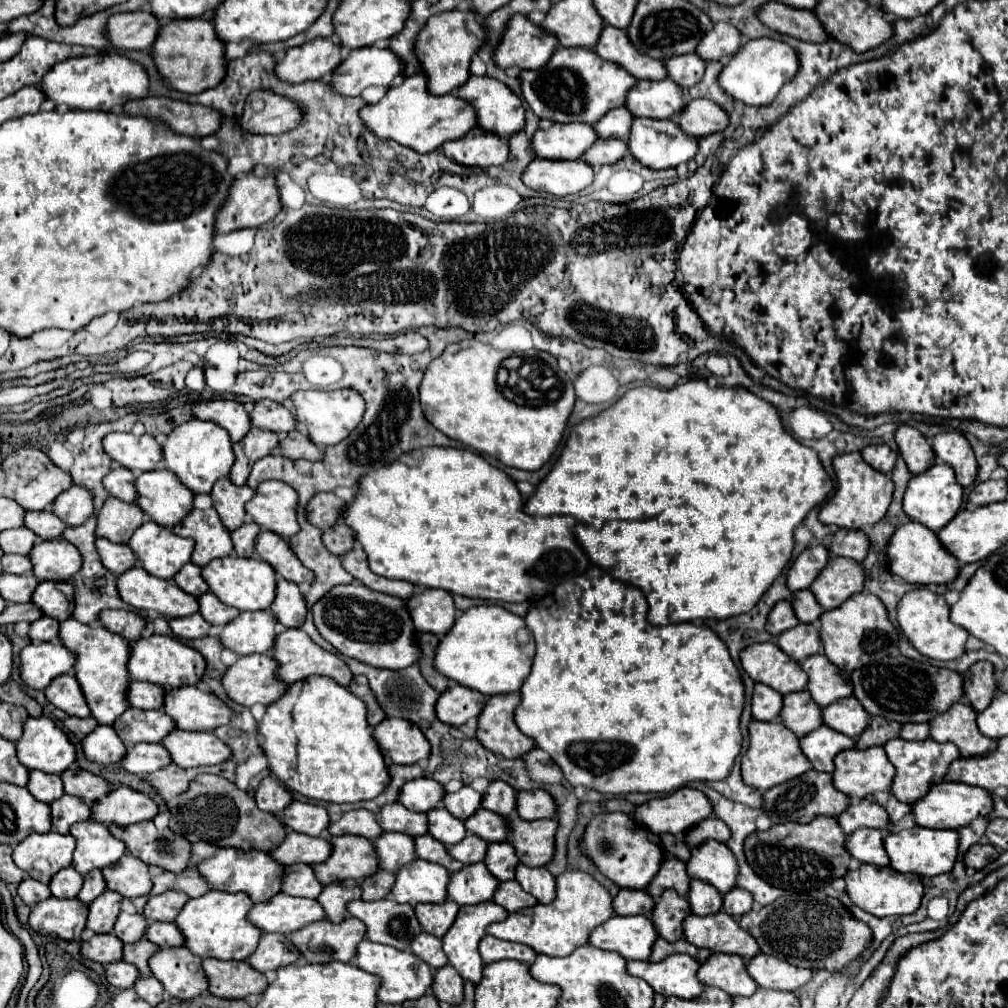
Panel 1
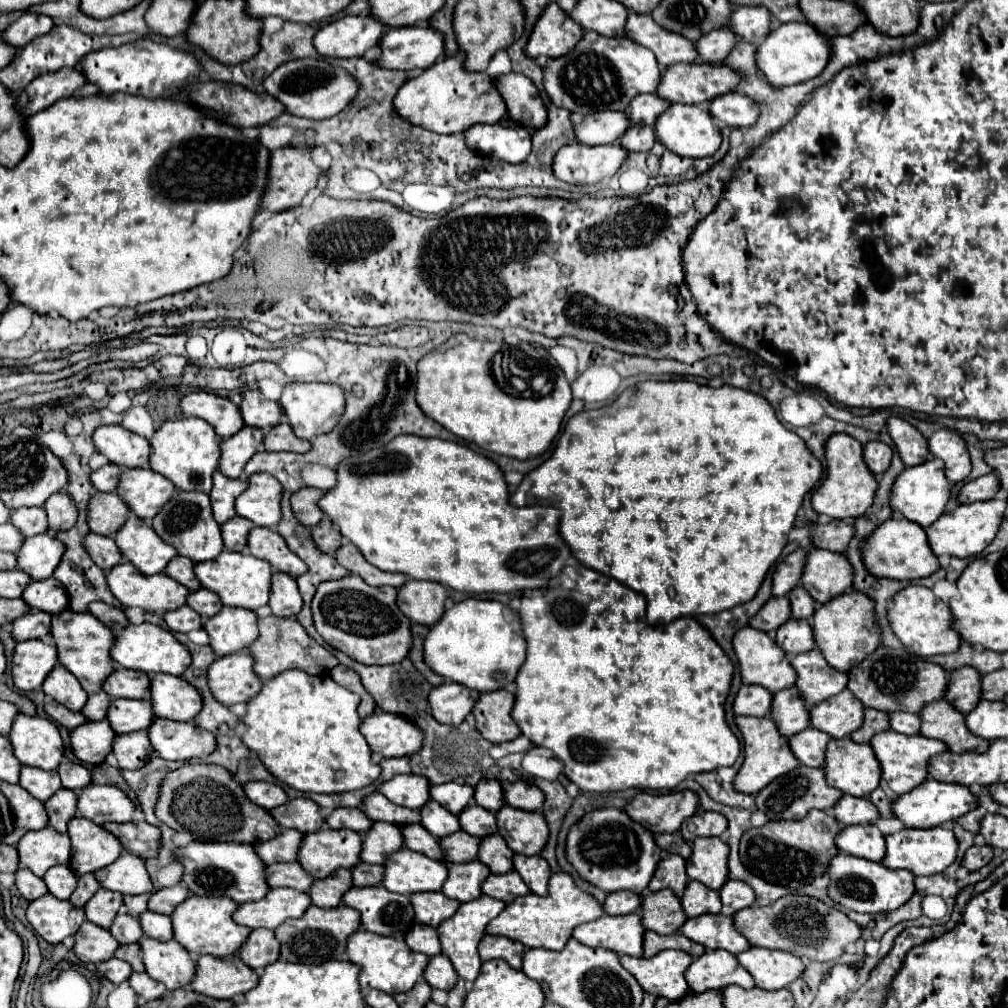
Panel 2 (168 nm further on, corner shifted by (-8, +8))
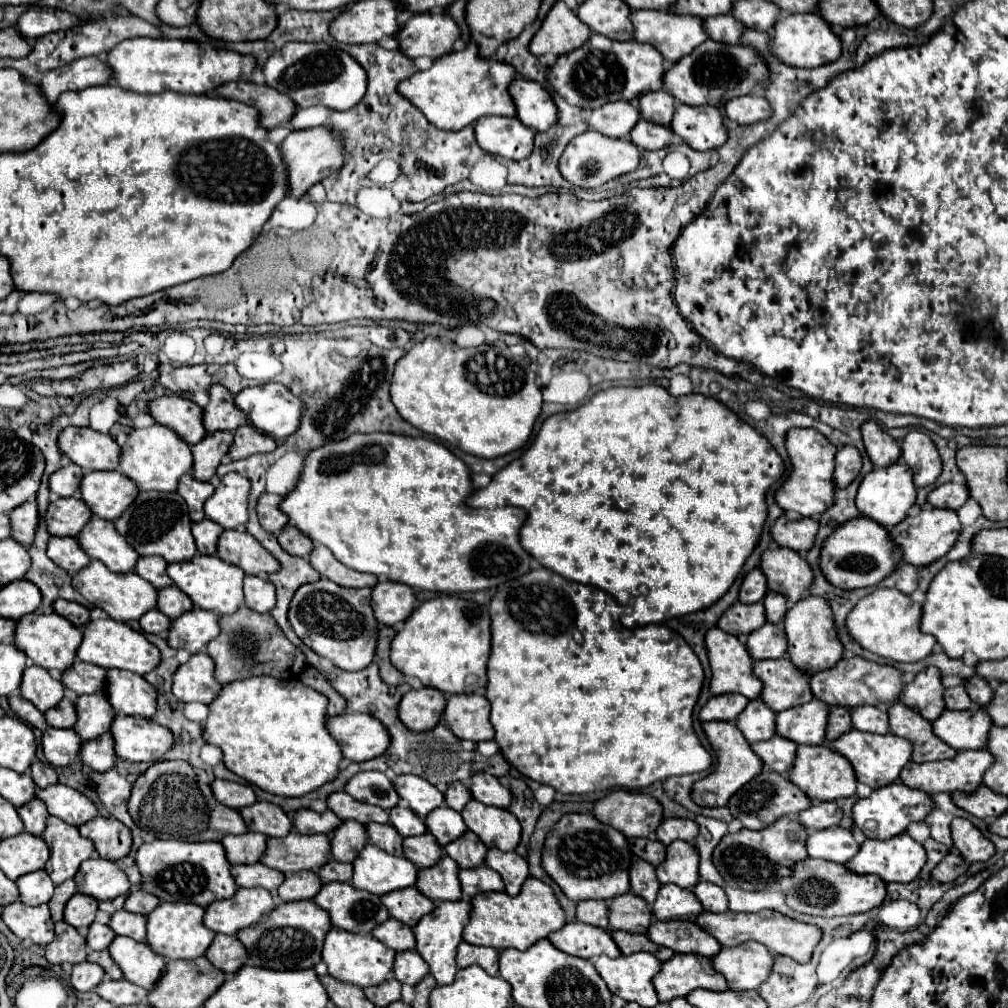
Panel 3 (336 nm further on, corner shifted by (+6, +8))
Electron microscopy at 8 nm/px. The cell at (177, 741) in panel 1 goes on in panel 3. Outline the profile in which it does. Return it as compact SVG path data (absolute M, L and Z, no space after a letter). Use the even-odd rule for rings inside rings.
M117 715L111 733L115 737L115 753L131 761L159 761L175 743L175 735L149 719Z

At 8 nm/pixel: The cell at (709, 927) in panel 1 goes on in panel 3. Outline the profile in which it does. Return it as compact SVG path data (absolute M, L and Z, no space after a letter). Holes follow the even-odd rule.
M653 921L647 931L649 939L677 953L697 953L715 957L721 943L693 921Z

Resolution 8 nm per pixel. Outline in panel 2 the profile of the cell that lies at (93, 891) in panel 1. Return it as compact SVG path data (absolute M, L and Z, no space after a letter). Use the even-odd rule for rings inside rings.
M87 873L87 875L81 875L77 879L77 889L73 891L73 895L69 897L69 901L75 905L75 907L83 907L93 895L95 891L99 889L99 883L95 879L93 873Z

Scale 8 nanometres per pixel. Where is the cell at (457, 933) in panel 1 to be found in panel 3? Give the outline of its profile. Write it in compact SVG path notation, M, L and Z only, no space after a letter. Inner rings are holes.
M459 899L459 901L443 901L435 907L435 911L431 911L429 915L425 915L417 927L413 927L415 939L417 939L417 951L421 953L421 957L429 963L431 975L437 979L439 985L449 985L455 979L457 973L457 963L455 963L455 955L457 955L457 945L463 941L463 929L469 923L469 913L471 913L471 903L469 899Z

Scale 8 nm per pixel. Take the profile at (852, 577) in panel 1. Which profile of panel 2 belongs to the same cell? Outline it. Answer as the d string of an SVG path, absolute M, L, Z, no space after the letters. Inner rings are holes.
M813 547L805 557L801 587L805 587L815 603L823 605L851 589L851 565L839 553Z

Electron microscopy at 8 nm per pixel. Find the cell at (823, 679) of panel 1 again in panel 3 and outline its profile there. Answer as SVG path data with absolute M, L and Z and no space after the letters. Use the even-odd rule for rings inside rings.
M789 657L755 661L753 673L757 673L757 677L763 681L761 699L777 713L813 699L809 675L795 667Z

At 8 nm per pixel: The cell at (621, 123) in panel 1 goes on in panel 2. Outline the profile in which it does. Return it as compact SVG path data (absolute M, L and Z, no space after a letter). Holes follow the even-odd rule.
M657 93L653 95L637 95L631 101L631 111L629 117L633 123L641 123L641 125L655 125L655 119L659 115L663 115L663 111L667 111L671 103L667 103L663 97L659 97Z

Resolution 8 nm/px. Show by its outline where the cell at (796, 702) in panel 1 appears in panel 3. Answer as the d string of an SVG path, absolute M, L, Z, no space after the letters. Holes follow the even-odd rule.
M753 699L753 701L749 701L749 705L737 717L735 723L737 723L737 727L741 727L741 731L749 743L757 743L757 741L775 737L775 733L777 733L775 717L777 717L777 713L771 707L761 703L761 699Z

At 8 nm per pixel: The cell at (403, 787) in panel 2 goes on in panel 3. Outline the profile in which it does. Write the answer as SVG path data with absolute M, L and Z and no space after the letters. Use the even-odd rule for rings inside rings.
M365 771L357 773L349 779L345 785L345 791L355 797L357 801L365 801L383 809L393 809L399 803L399 795L393 787L393 781L387 777L387 773L381 771Z

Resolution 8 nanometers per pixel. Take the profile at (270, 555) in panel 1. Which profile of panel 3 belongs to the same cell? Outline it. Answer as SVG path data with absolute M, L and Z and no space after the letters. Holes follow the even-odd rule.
M223 531L217 551L223 561L241 567L247 575L271 575L281 569L281 563L247 531Z

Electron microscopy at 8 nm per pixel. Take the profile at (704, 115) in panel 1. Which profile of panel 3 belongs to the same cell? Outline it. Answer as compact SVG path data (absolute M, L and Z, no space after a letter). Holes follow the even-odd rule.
M735 97L725 103L725 117L739 125L751 125L769 117L769 103L763 97Z

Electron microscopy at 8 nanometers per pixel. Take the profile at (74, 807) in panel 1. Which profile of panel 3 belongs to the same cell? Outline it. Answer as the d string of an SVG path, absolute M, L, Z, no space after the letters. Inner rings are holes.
M31 799L29 803L25 803L19 809L19 815L23 815L25 831L29 831L33 835L41 835L45 831L49 811L47 811L47 805L41 799Z

